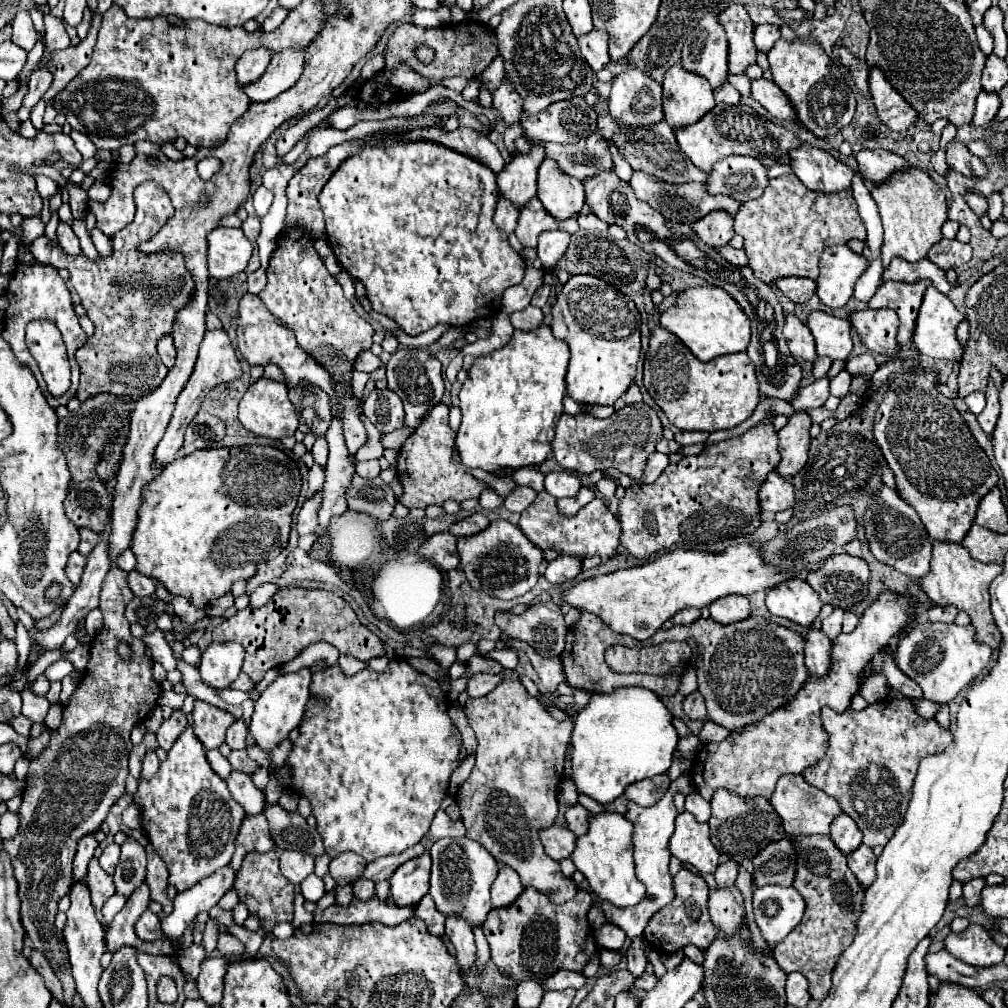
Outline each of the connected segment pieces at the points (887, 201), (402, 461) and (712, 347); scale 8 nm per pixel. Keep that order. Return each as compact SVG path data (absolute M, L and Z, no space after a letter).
M910 168L878 184L872 190L872 198L878 204L880 220L884 226L884 244L880 250L884 268L888 268L896 256L906 262L918 262L926 258L928 250L942 240L940 228L948 220L946 198L938 184L920 168Z
M446 404L434 406L424 418L424 422L418 426L418 430L404 442L398 454L396 470L400 484L404 488L404 494L398 498L398 502L402 502L406 508L428 508L430 504L442 506L448 500L462 504L464 500L480 498L480 494L486 488L490 488L486 482L476 480L474 476L470 476L464 470L458 470L452 464L454 436L456 434L450 430L448 424L448 406Z
M700 286L700 288L686 288L678 294L676 304L670 306L662 316L660 324L666 330L678 334L678 338L696 354L698 360L708 362L716 356L744 352L750 344L750 318L744 314L742 306L730 298L730 294L722 288L714 286Z

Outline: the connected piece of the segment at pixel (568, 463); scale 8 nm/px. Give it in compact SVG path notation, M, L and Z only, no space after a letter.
M640 402L622 410L616 410L610 418L598 420L590 414L568 416L562 414L556 424L556 436L552 440L552 454L556 462L574 474L592 474L596 468L616 468L632 480L640 480L648 462L648 456L656 452L656 442L662 440L662 422L656 412Z

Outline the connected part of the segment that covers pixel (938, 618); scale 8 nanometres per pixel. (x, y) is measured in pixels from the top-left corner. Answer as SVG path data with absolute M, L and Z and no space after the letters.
M932 606L928 610L928 620L930 622L944 622L944 624L952 624L954 618L958 614L956 606Z

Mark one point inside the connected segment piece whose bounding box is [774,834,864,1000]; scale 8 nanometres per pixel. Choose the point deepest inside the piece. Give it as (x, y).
(833, 897)

